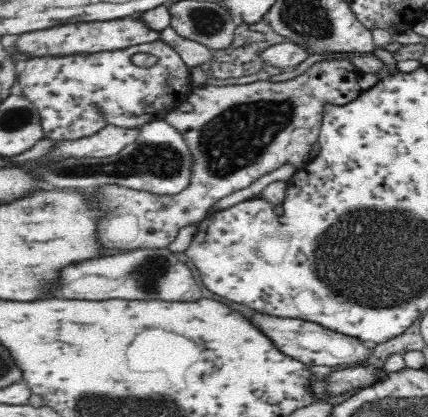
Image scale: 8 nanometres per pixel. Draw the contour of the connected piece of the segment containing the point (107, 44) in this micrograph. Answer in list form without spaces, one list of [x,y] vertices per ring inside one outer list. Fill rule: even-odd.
[[[115,19],[115,21],[101,21],[101,23],[73,23],[65,27],[53,27],[49,31],[33,31],[21,35],[17,41],[17,51],[27,53],[31,57],[45,57],[45,55],[79,55],[79,53],[99,53],[99,51],[115,51],[125,49],[131,45],[151,43],[157,41],[159,33],[149,31],[141,21],[133,19]]]

